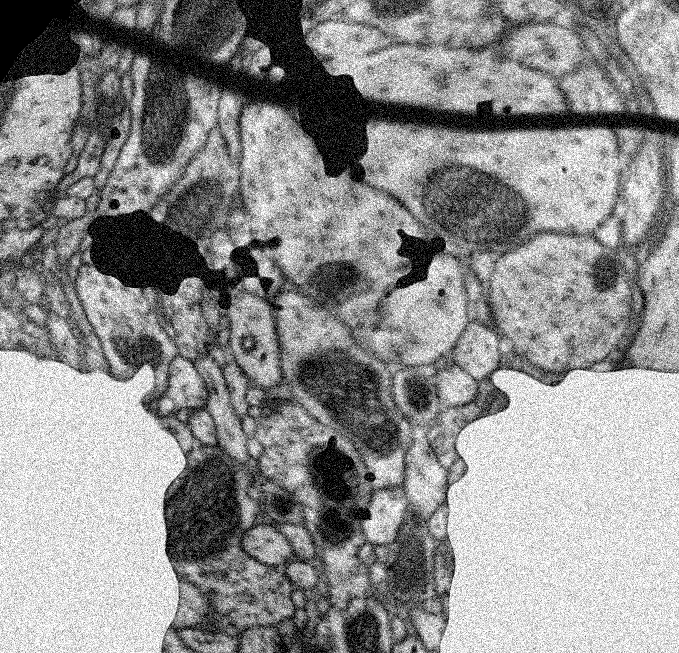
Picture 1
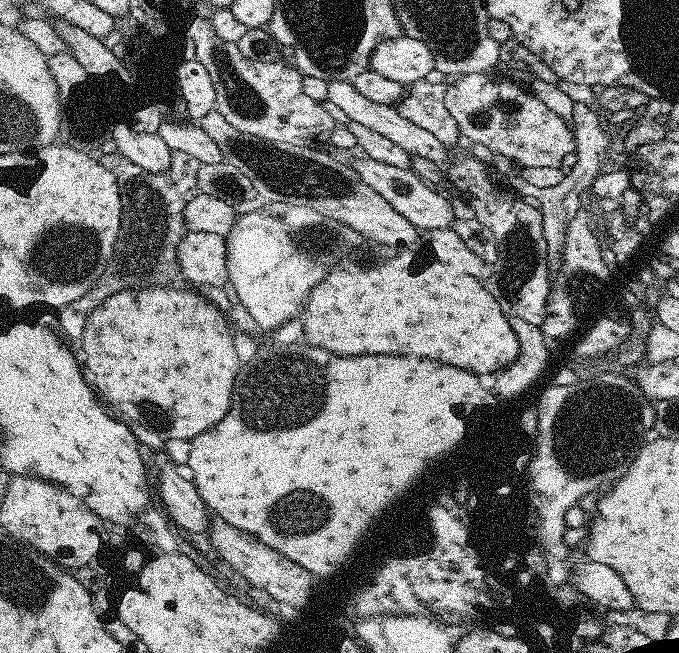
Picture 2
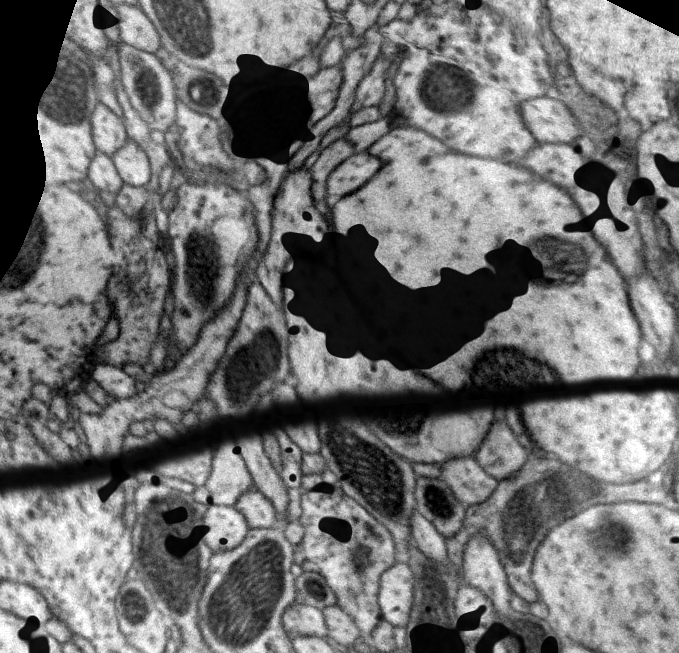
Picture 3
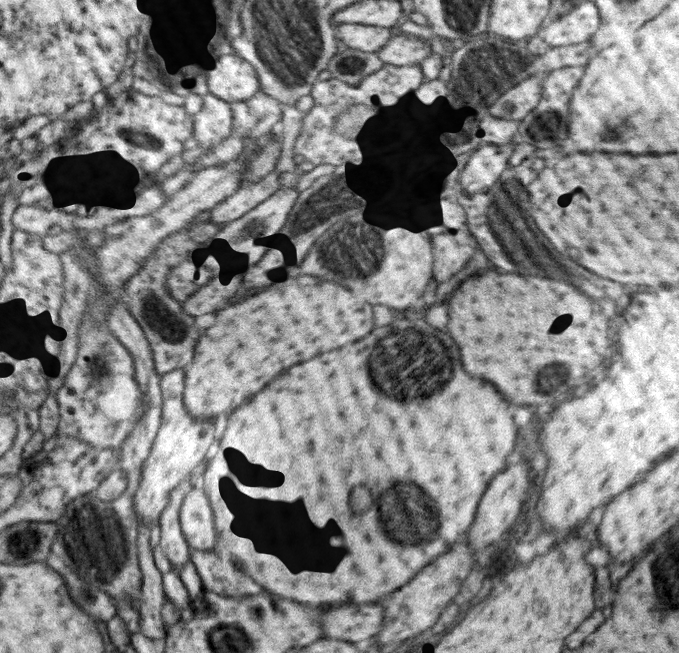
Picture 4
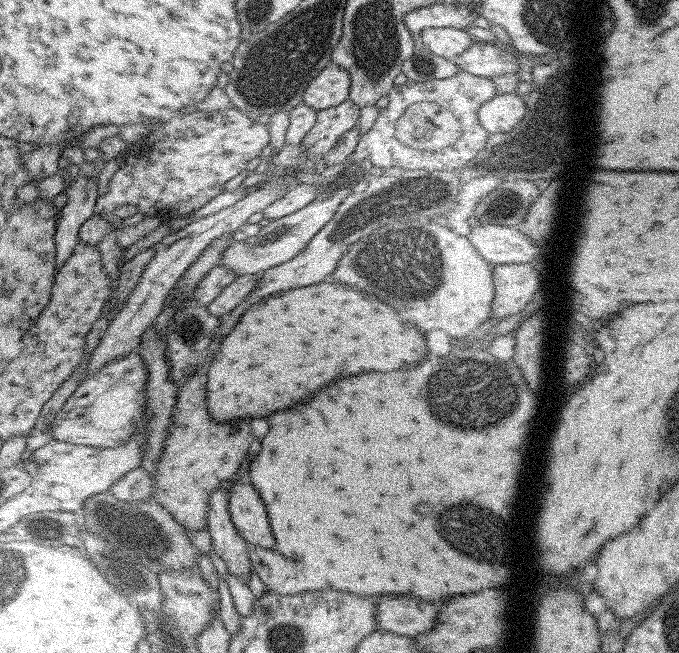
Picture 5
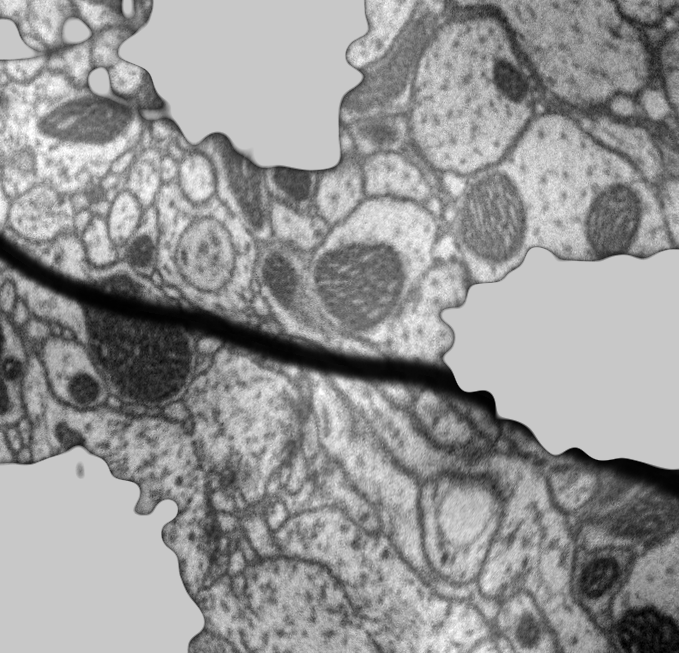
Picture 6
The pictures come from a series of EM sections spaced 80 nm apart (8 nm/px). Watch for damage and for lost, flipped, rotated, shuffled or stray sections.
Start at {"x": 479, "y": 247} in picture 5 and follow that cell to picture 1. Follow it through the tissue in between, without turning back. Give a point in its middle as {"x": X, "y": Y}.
{"x": 455, "y": 386}

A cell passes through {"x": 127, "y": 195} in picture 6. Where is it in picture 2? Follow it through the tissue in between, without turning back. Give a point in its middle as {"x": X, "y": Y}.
{"x": 252, "y": 6}

